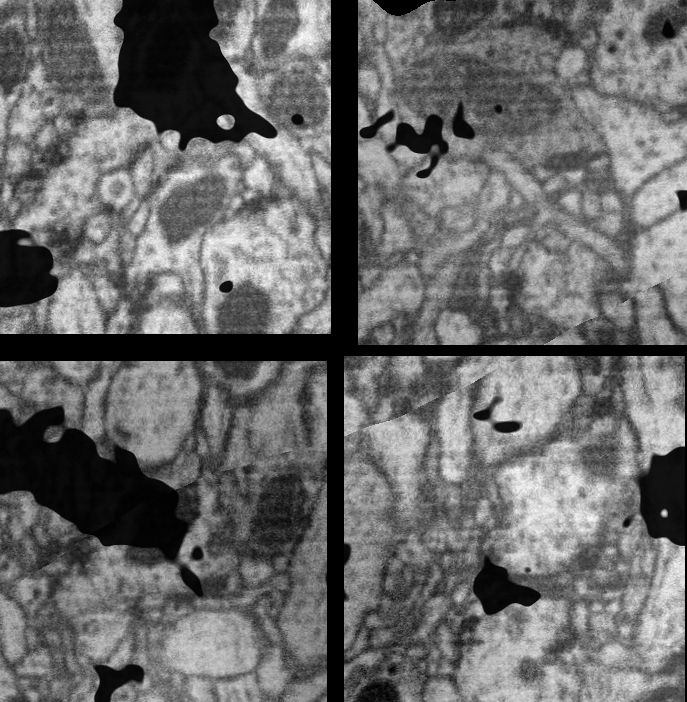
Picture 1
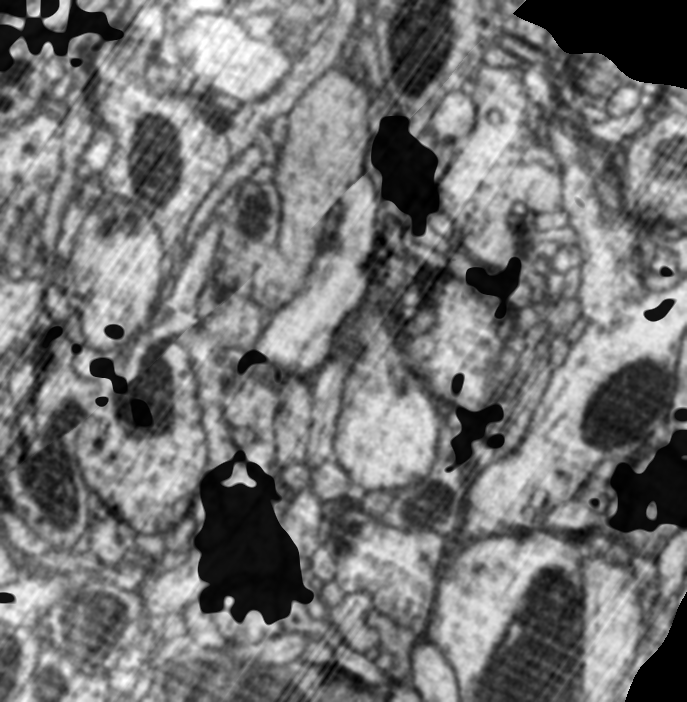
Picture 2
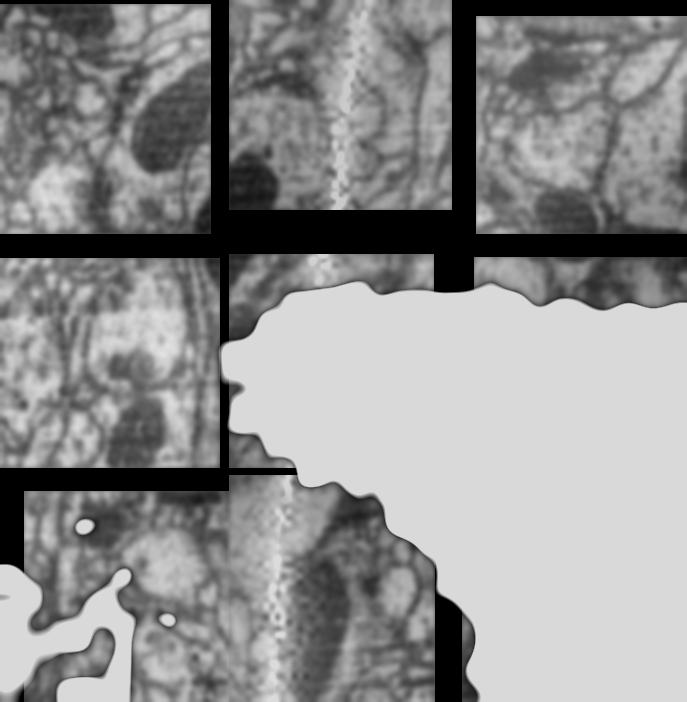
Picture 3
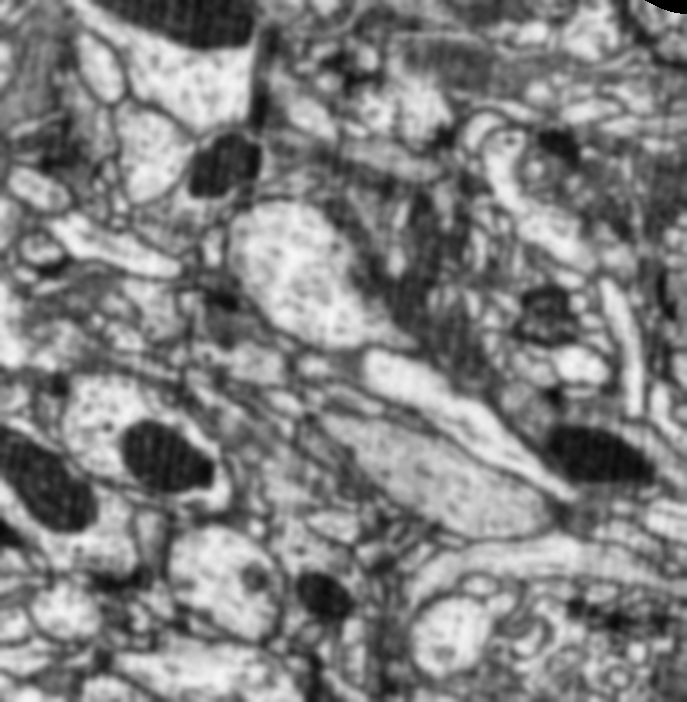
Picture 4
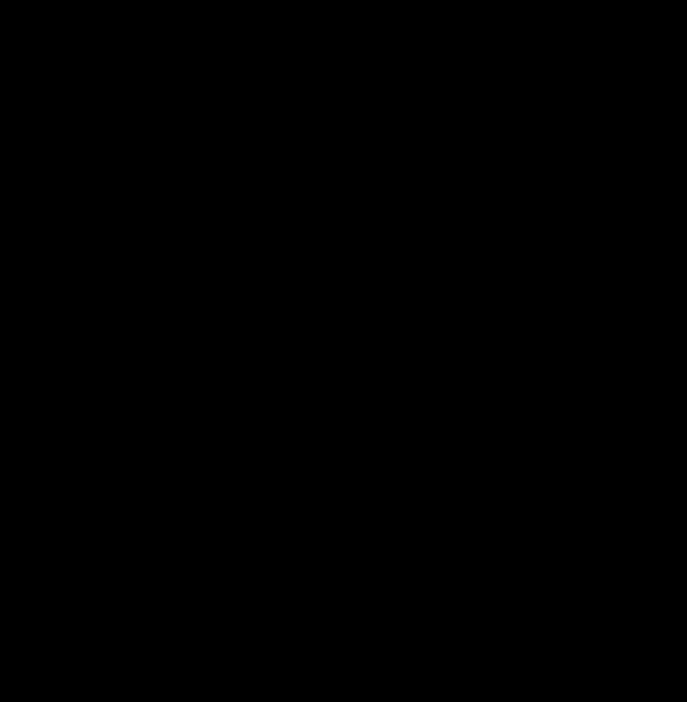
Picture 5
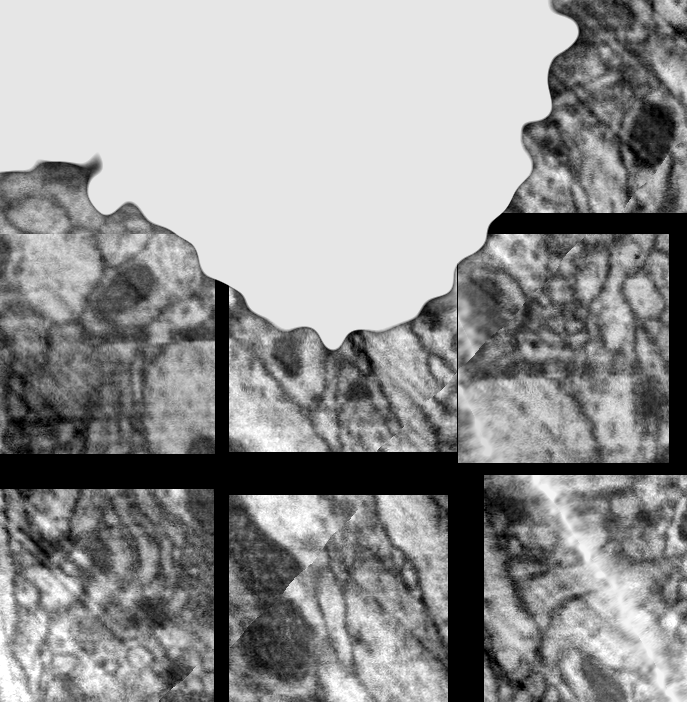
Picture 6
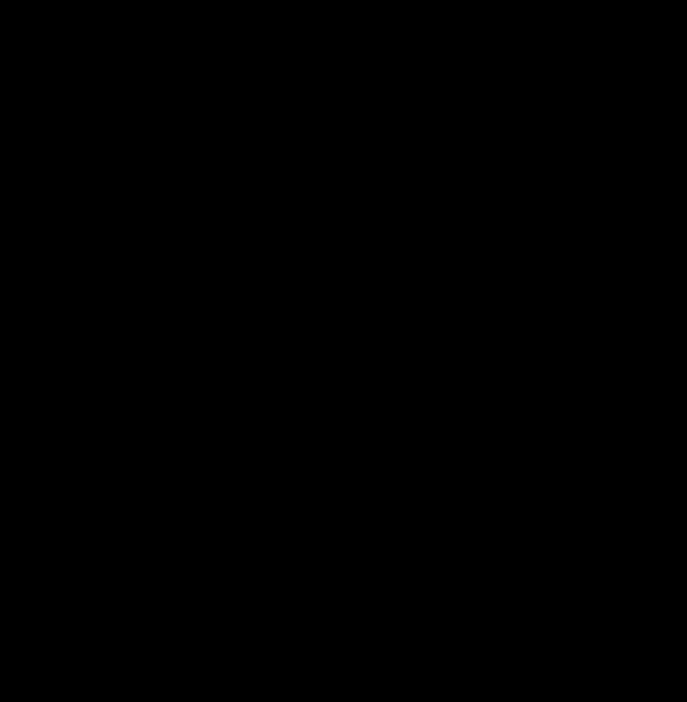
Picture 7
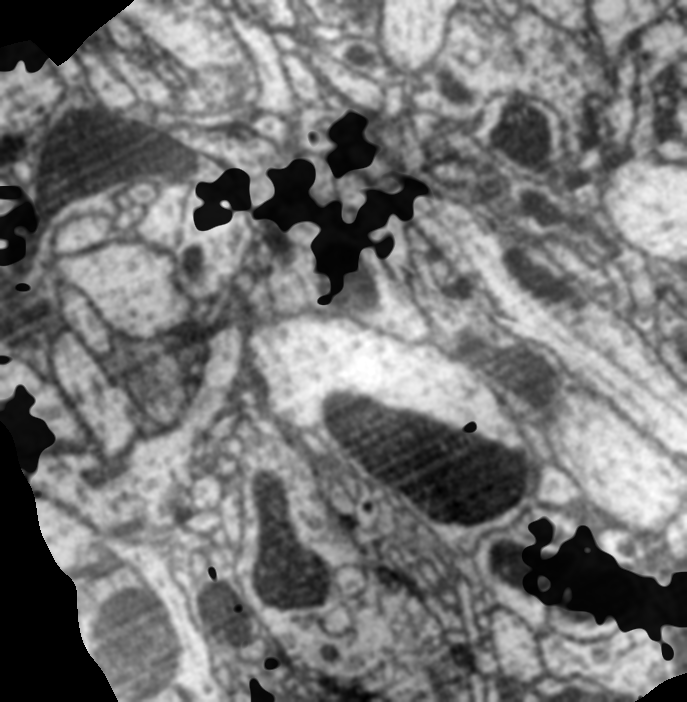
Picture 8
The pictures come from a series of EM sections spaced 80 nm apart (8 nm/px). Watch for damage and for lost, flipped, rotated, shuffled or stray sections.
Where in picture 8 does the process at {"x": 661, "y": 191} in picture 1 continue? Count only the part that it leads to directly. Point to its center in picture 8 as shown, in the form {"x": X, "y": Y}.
{"x": 83, "y": 233}

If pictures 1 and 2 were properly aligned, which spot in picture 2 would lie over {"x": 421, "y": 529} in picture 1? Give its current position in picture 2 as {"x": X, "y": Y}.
{"x": 353, "y": 270}

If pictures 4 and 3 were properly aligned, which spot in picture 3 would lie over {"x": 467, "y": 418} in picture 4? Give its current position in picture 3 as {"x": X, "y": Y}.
{"x": 325, "y": 496}

